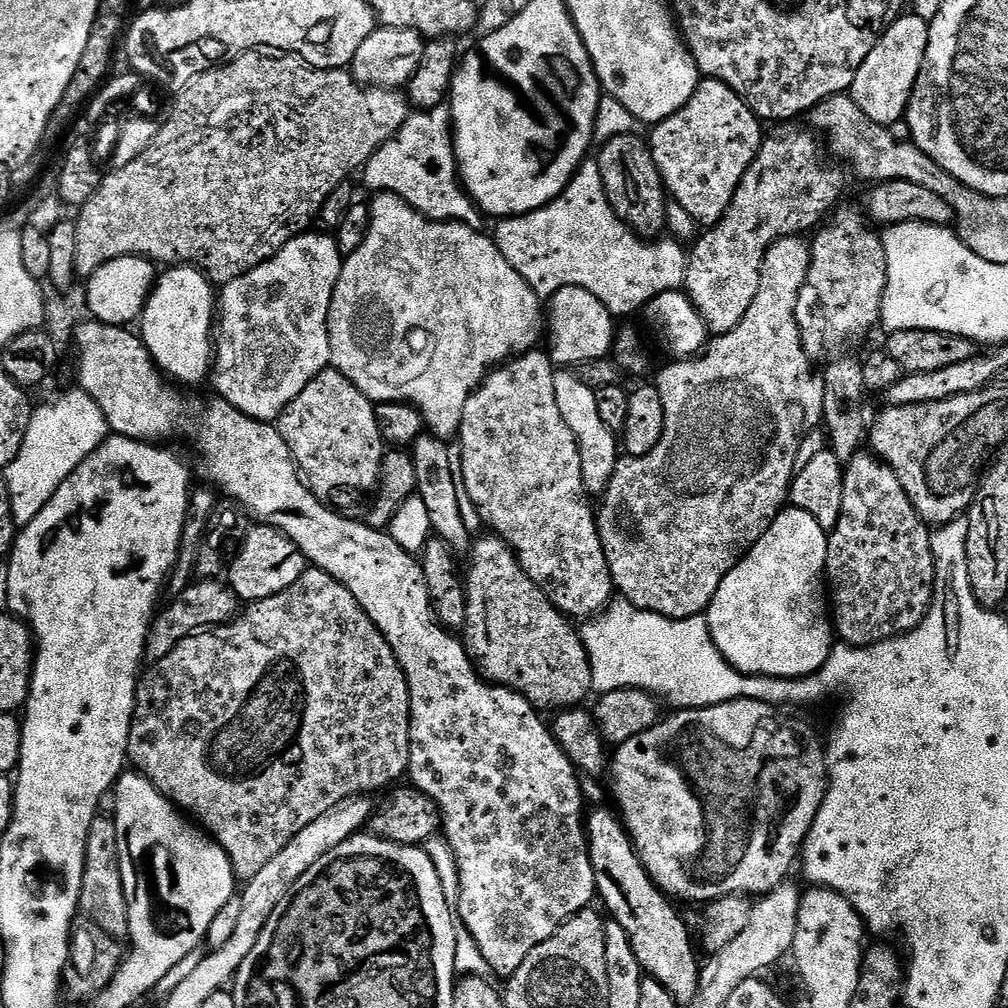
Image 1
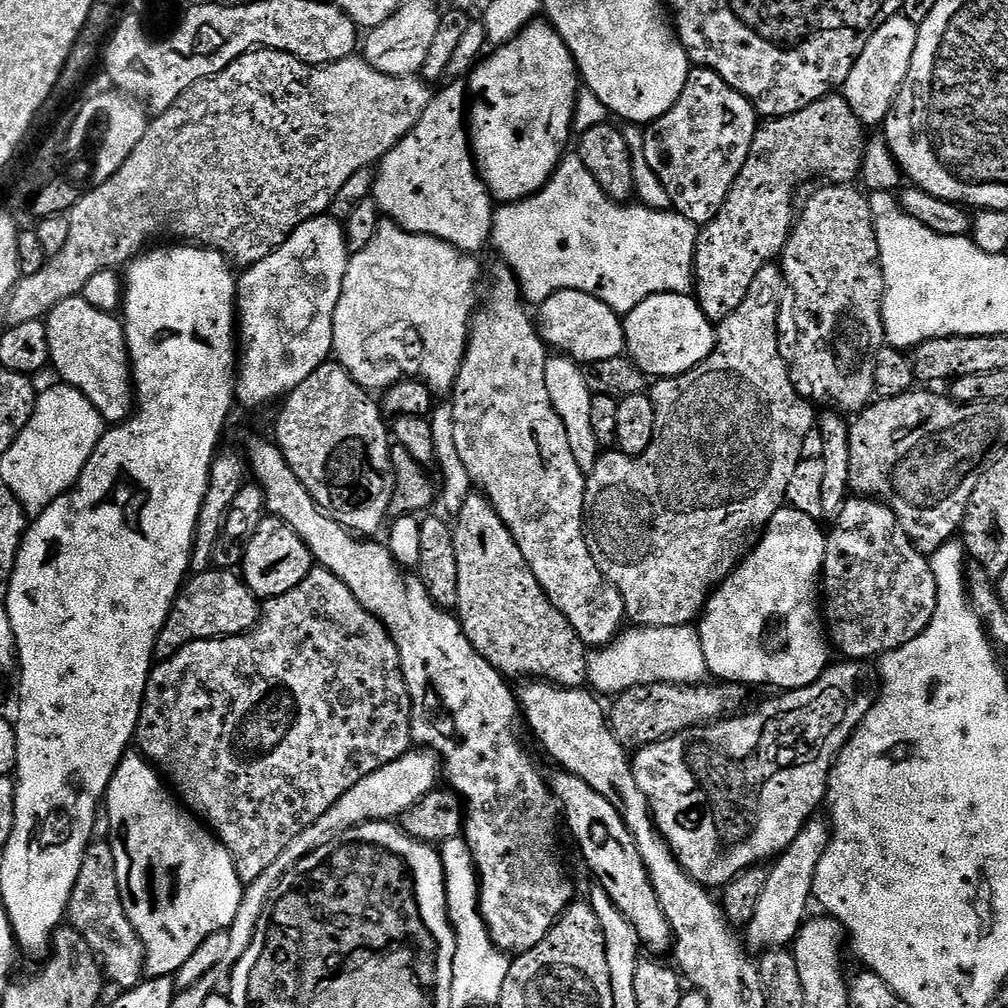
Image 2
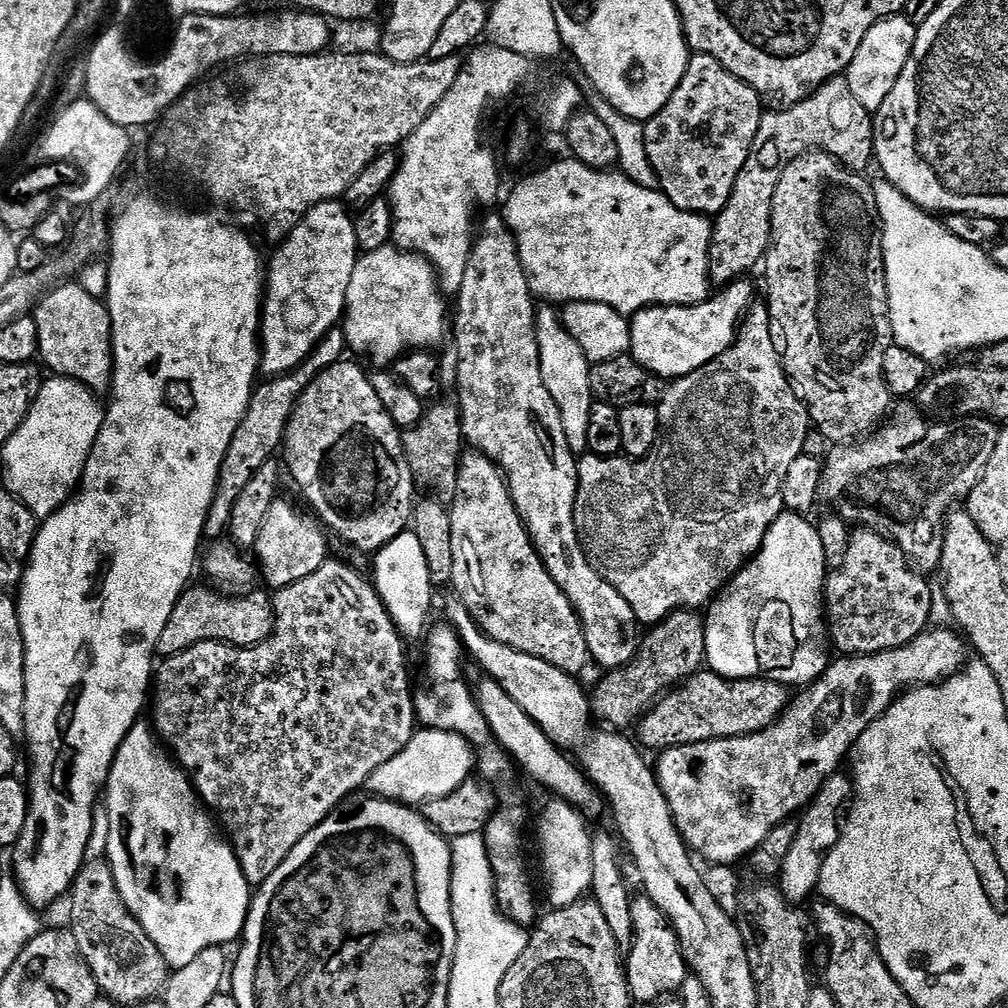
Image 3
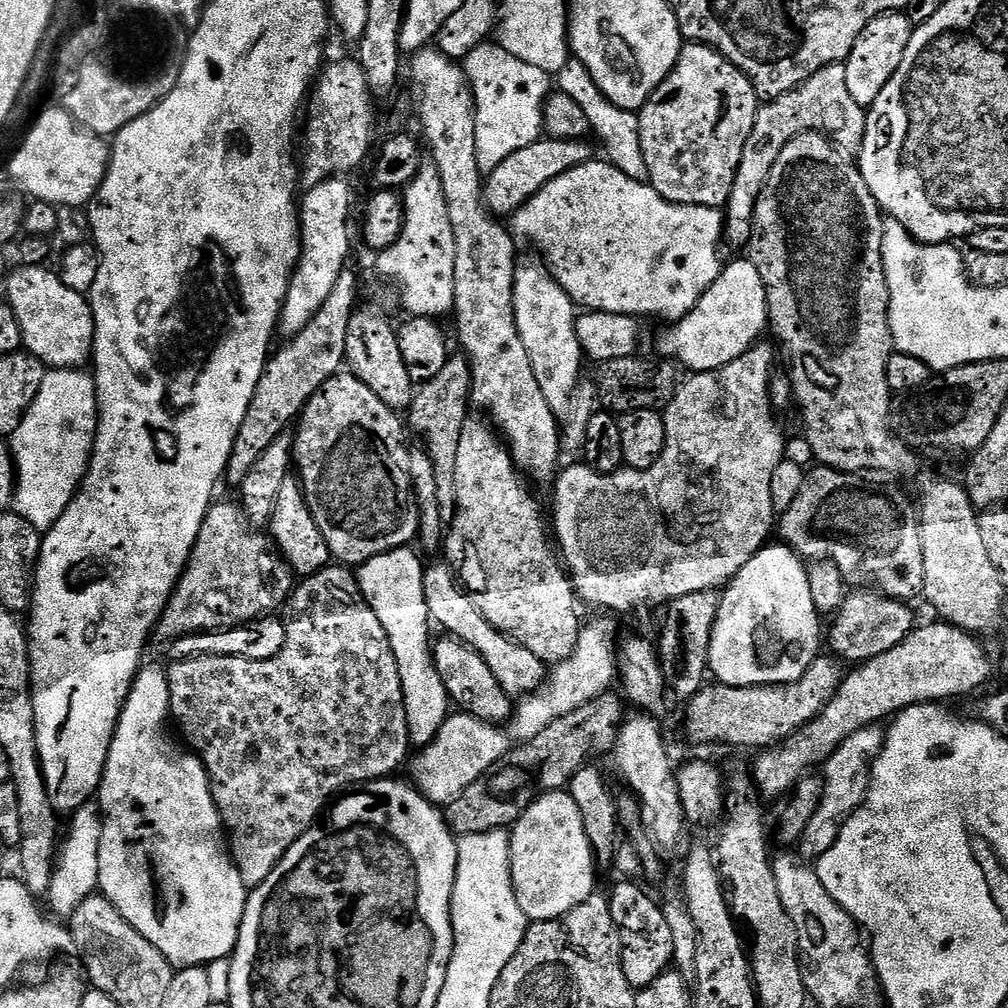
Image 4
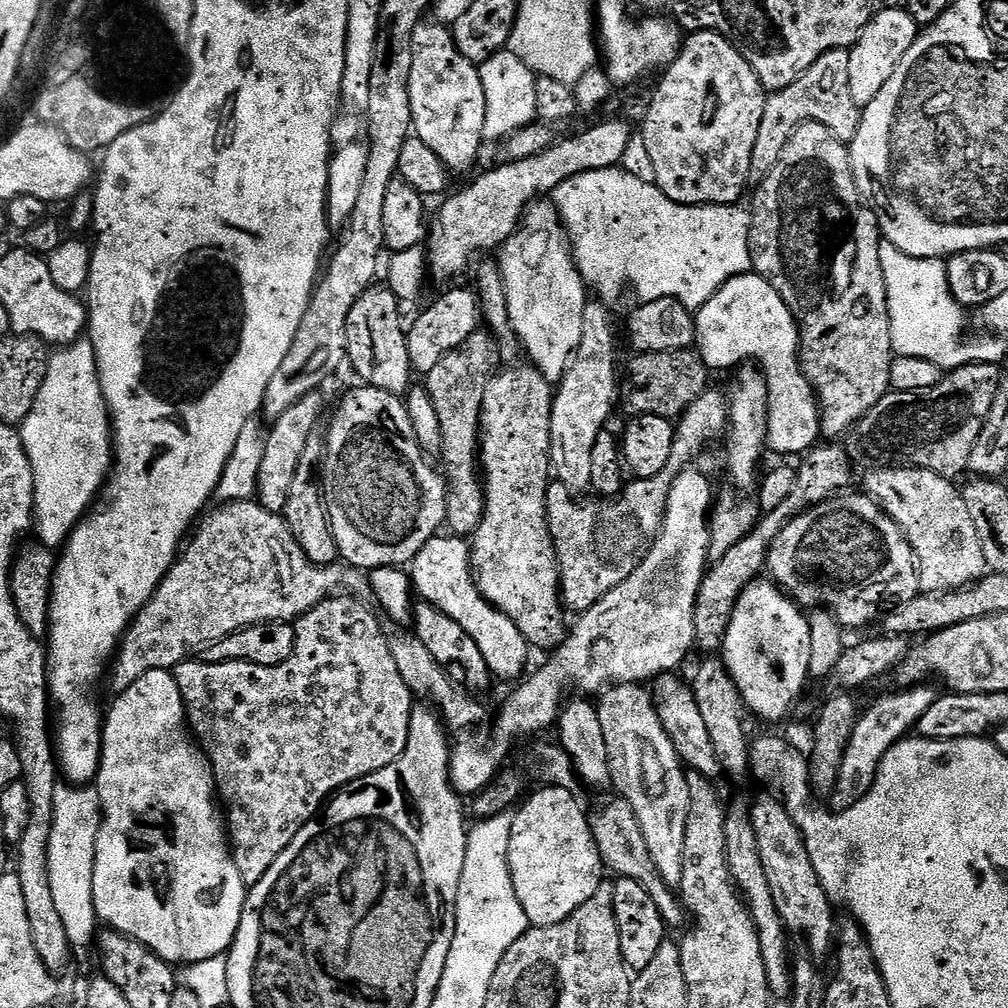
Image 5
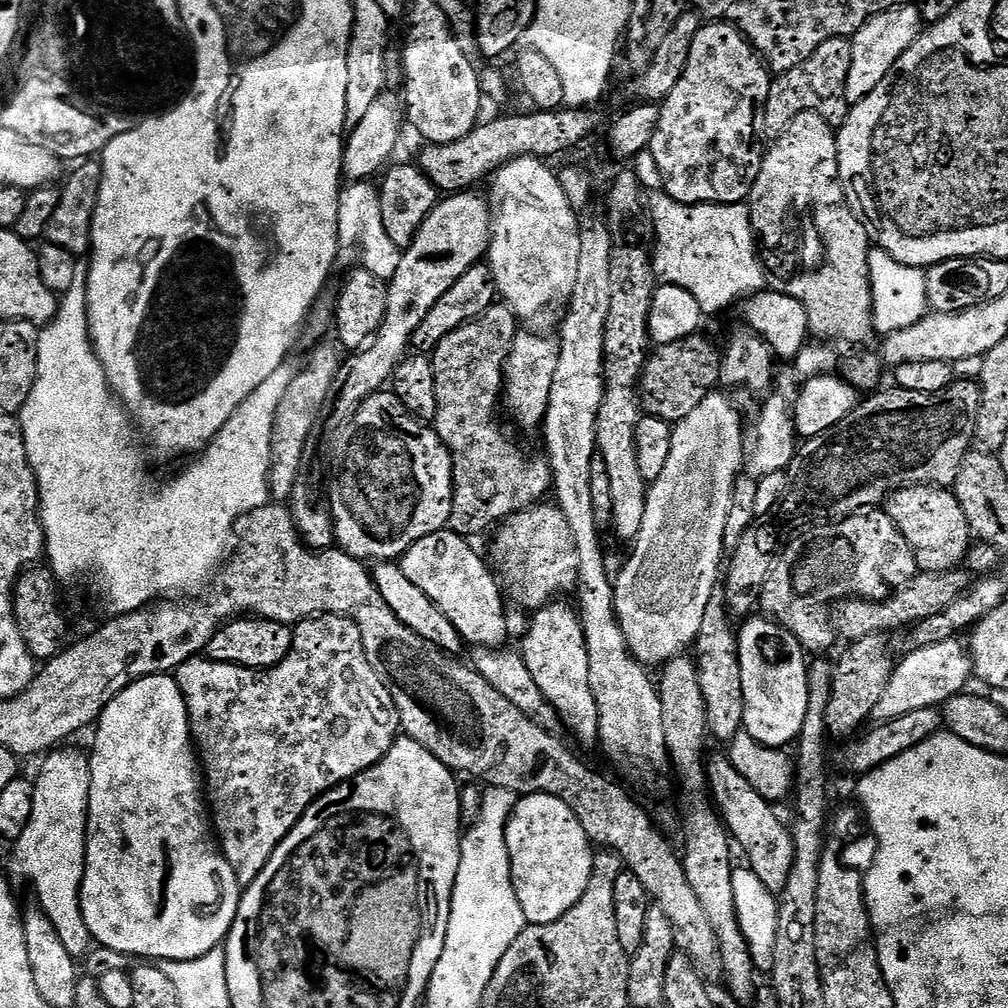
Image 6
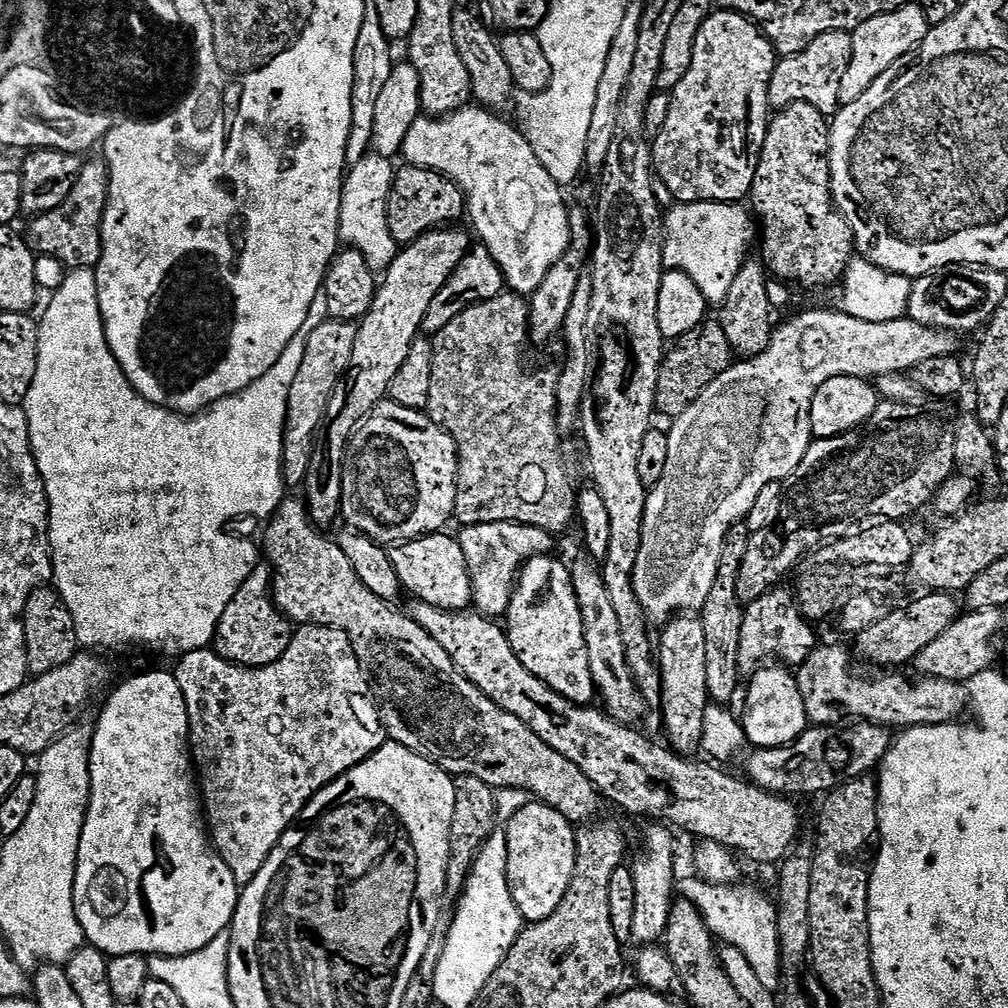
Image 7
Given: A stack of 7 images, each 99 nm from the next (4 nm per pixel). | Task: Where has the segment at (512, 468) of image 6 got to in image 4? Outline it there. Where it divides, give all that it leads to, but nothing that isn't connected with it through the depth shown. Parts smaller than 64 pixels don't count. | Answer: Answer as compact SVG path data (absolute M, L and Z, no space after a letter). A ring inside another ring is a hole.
M452 354L439 374L415 389L412 405L406 410L407 423L411 431L413 428L421 436L417 437L422 441L424 450L434 466L434 478L438 478L438 506L445 522L451 522L456 516L454 465L458 459L458 437L462 435L462 426L470 415L471 394L472 365L469 364L467 356Z

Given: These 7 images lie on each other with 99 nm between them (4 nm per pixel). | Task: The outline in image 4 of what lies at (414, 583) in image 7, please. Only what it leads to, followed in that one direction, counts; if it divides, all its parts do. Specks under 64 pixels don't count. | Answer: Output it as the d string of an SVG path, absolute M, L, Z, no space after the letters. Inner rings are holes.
M429 563L424 569L424 589L426 590L426 606L429 617L444 627L443 631L454 636L464 644L469 644L490 666L494 678L498 678L498 686L506 690L513 698L523 698L530 692L535 692L546 679L544 661L534 658L530 650L526 650L518 642L514 642L506 634L502 634L474 606L474 602L463 588L458 586L457 577L447 563Z

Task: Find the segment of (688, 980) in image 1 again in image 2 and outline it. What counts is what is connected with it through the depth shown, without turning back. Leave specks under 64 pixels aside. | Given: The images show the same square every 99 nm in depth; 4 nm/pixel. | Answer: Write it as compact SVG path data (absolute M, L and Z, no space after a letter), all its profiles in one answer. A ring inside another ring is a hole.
M563 770L557 773L556 777L551 777L550 783L553 794L560 800L563 823L567 831L568 828L572 831L589 870L600 879L597 880L599 887L610 894L614 906L622 910L626 922L630 922L630 926L638 930L640 943L647 951L648 948L652 951L649 953L664 954L660 952L667 948L669 951L674 944L672 927L662 910L646 862L642 854L638 854L636 839L626 826L622 814L617 808L610 806L610 802L606 802L606 798L602 798L602 794L594 790L594 786L582 782L582 778Z

